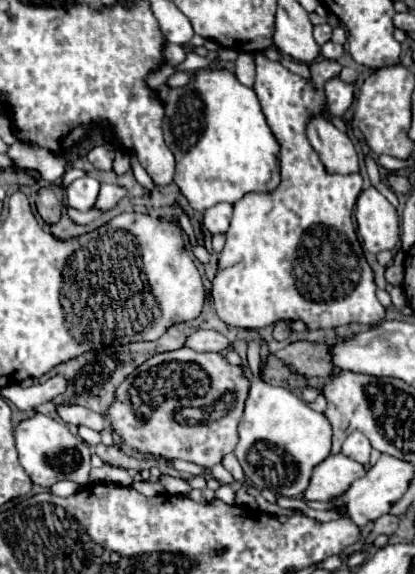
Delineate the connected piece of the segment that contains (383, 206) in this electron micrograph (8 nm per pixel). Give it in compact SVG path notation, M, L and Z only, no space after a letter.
M375 187L361 191L355 217L358 237L364 251L379 253L393 249L399 243L397 209Z

